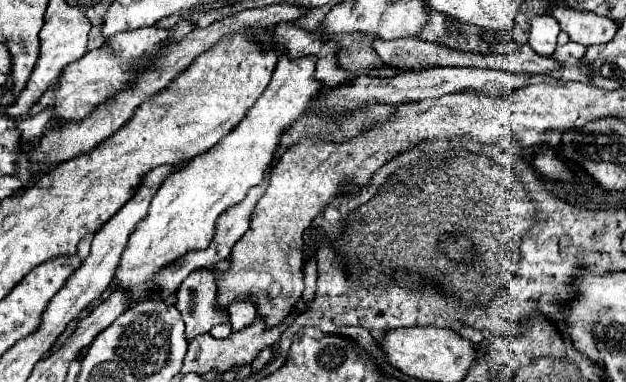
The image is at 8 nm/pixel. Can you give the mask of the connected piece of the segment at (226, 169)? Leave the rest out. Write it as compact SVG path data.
M283 51L267 91L263 91L255 107L247 111L247 117L239 121L239 127L233 127L219 145L197 155L163 181L151 201L149 213L131 233L115 273L115 283L129 289L133 299L145 299L157 289L151 279L159 269L191 249L205 249L213 239L217 217L231 205L243 201L249 187L263 181L275 161L281 137L311 107L311 99L323 89L323 83L315 79L315 63L315 55L291 59Z

